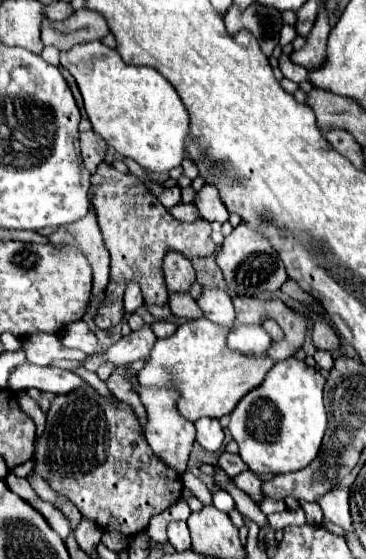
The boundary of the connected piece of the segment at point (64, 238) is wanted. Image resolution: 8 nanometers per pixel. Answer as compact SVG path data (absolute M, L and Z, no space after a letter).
M89 205L89 211L83 219L71 223L67 227L59 227L47 239L49 239L49 243L55 243L55 245L79 247L79 251L89 259L89 263L93 267L93 293L99 293L107 287L107 281L109 281L109 251L103 243L93 205Z

